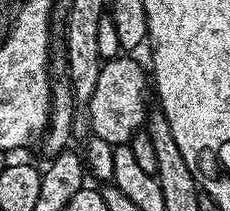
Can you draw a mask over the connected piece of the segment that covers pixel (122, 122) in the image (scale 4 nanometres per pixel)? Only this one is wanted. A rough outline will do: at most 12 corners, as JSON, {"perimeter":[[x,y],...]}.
{"perimeter":[[134,57],[104,61],[90,133],[128,145],[149,113],[149,76]]}

